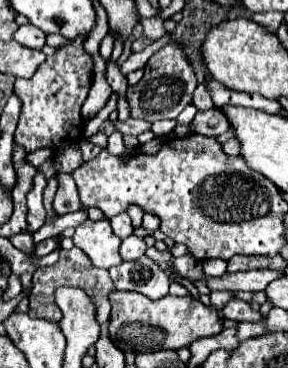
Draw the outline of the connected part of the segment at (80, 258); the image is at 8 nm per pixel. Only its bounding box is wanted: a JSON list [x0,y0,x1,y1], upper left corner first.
[28,247,114,327]

